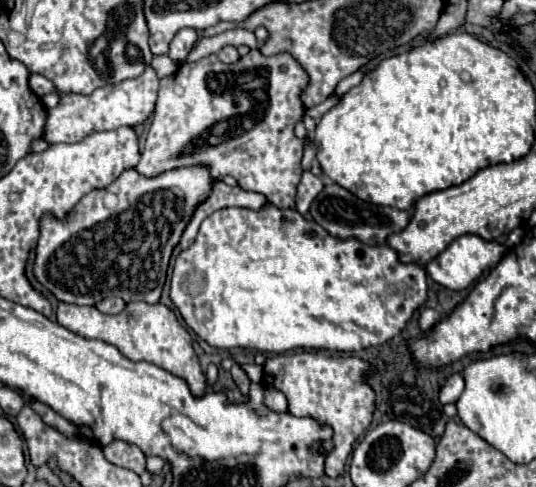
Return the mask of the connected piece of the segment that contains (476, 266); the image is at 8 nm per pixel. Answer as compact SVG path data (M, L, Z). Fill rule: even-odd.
M460 236L426 266L426 272L432 276L434 282L438 282L450 290L464 290L474 280L478 280L482 276L482 272L494 268L494 264L498 264L498 260L502 260L504 252L506 252L506 248L500 246L498 242L482 240L480 236Z

